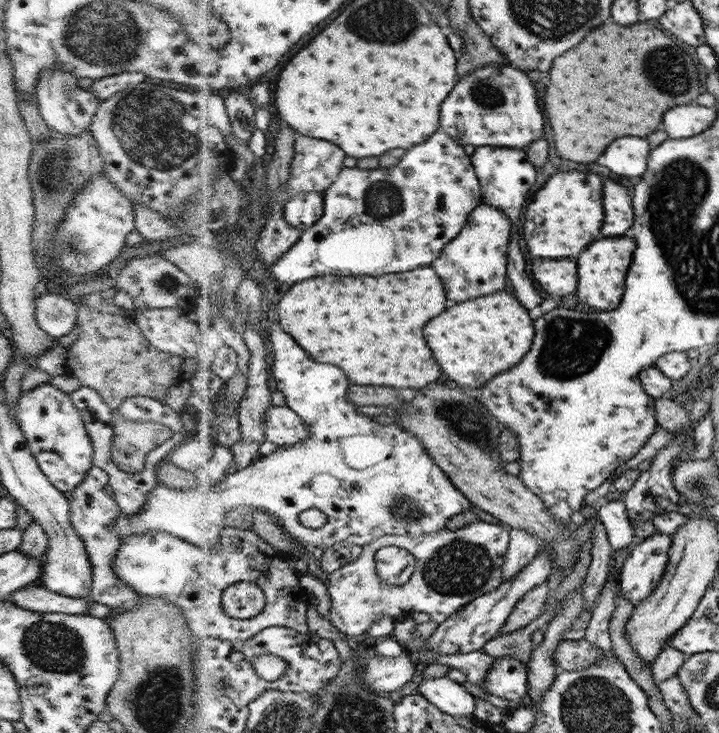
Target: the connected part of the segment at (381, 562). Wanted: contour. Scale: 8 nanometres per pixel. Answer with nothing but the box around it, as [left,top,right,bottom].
[377,547,418,587]

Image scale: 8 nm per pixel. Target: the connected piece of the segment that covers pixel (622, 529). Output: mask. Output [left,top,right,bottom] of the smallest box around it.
[597,499,635,551]

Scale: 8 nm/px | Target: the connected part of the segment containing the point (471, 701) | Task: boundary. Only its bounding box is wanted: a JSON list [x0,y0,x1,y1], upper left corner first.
[419,676,475,717]

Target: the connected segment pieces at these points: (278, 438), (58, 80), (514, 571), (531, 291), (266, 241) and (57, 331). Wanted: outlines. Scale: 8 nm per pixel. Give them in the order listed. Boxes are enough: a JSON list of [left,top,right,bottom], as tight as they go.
[[267,406,311,447],[34,67,100,135],[503,529,540,583],[508,238,542,311],[255,218,304,267],[35,293,77,340]]

